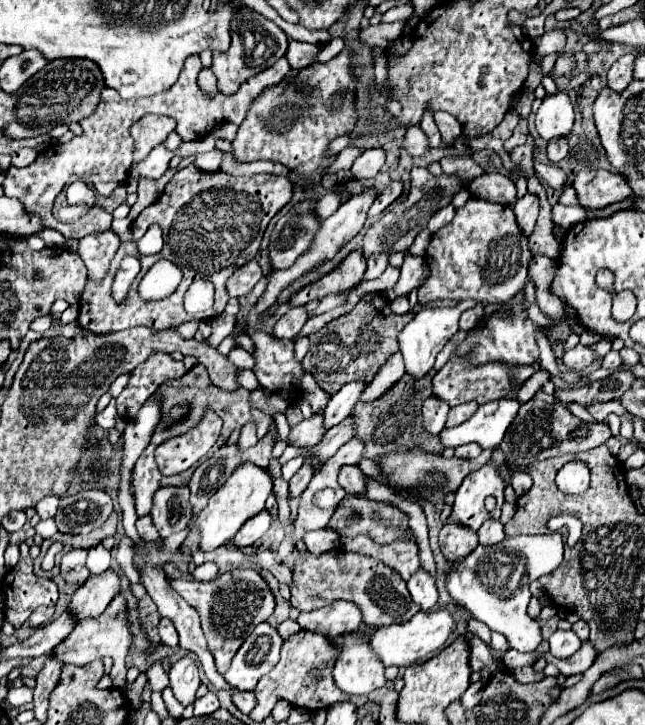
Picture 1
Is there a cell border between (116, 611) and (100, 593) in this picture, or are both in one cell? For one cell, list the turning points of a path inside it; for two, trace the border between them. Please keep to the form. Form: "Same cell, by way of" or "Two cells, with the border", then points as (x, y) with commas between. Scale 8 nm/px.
Two cells, with the border (75, 624), (82, 622), (84, 619), (98, 618), (104, 613), (112, 599), (119, 594)

